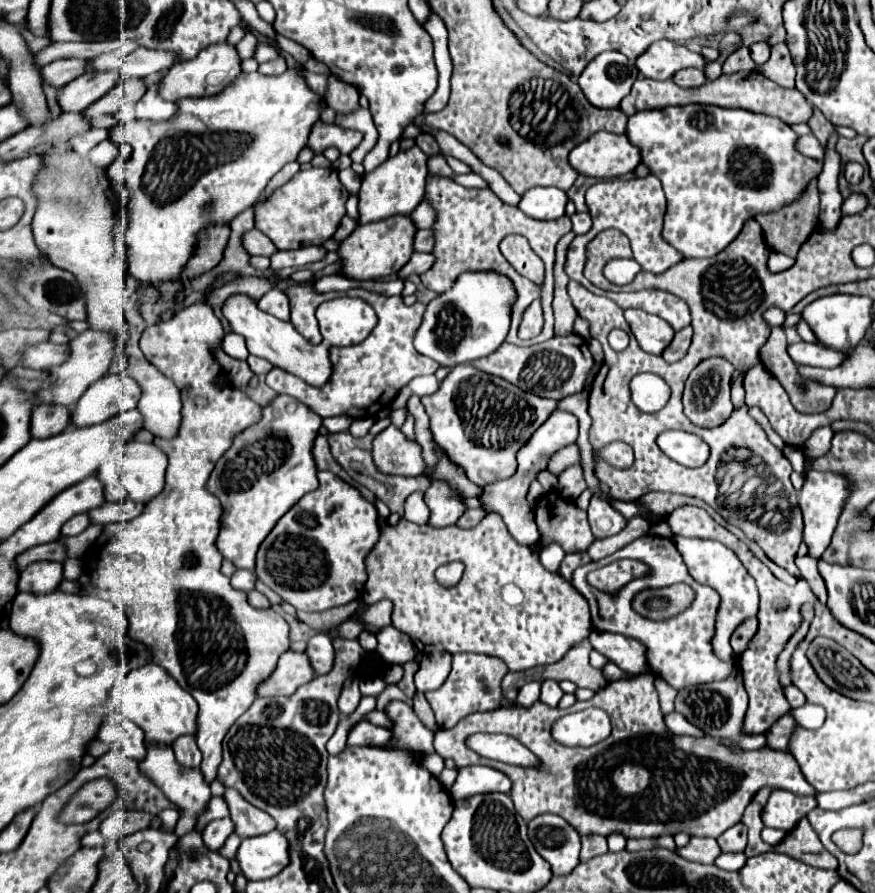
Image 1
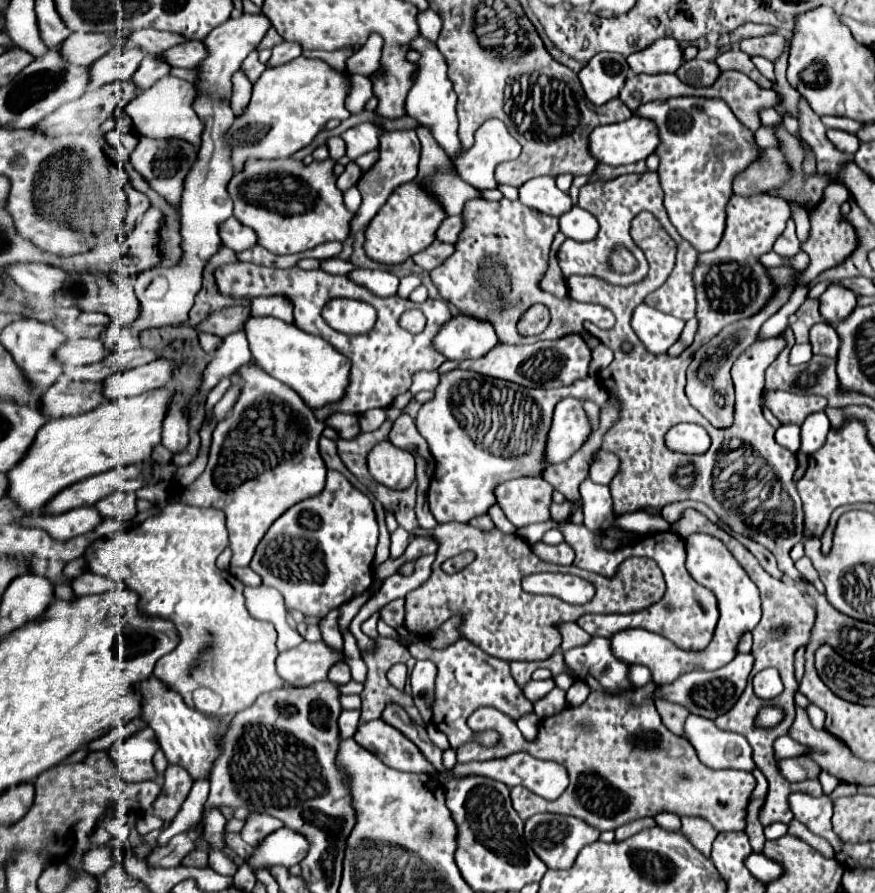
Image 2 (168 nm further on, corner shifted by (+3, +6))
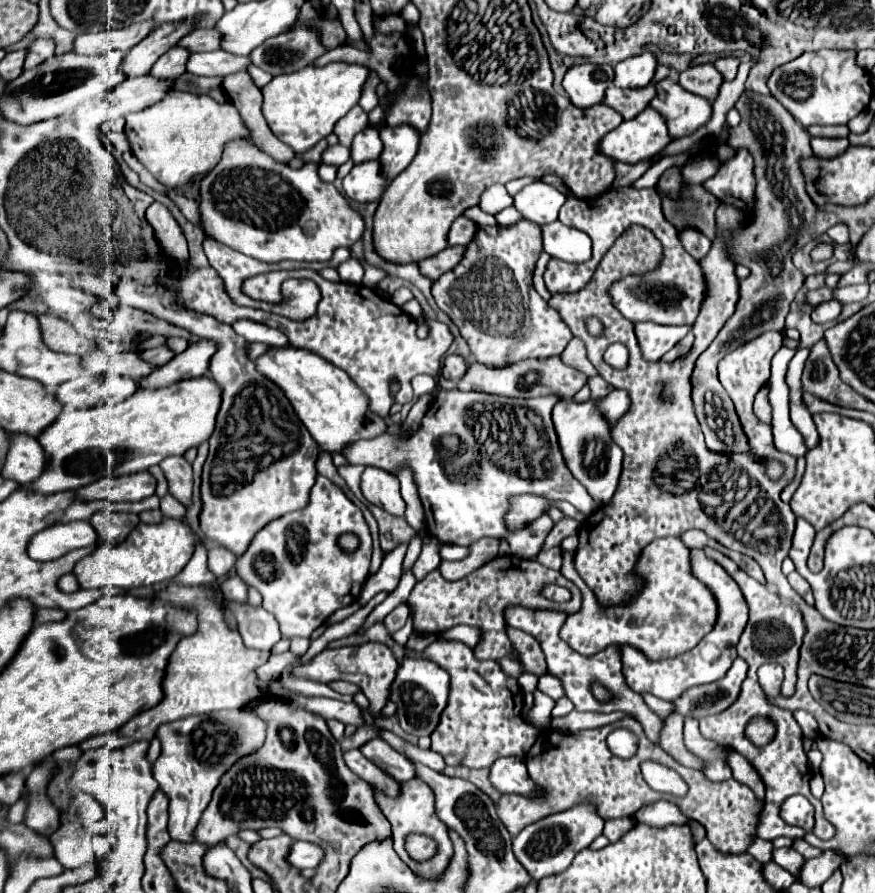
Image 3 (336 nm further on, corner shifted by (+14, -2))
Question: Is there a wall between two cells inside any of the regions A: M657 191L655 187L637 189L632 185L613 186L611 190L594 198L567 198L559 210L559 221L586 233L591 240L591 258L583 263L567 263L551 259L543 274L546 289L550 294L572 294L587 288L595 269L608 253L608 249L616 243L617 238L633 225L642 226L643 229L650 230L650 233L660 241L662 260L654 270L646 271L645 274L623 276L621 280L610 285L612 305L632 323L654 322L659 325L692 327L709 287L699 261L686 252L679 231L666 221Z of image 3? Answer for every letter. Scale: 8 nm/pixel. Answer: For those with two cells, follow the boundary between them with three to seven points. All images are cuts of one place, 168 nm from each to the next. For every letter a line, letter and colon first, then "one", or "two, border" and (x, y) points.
A: one

